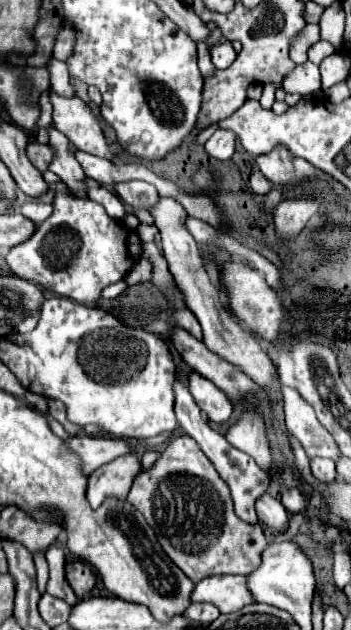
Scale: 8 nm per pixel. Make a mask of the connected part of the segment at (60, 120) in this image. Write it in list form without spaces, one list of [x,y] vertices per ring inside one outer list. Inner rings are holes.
[[[49,89],[49,99],[53,105],[53,127],[61,131],[77,149],[111,161],[119,157],[109,147],[101,129],[101,121],[83,99],[77,95],[63,97],[53,89]]]

